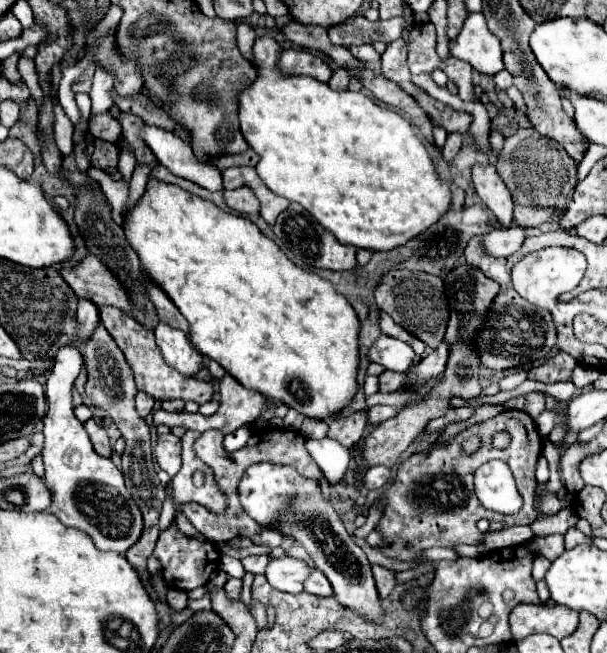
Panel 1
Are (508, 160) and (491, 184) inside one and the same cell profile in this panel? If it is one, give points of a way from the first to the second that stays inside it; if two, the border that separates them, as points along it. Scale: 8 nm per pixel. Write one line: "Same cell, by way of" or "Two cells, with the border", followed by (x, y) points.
Two cells, with the border (495, 164), (499, 176), (501, 176), (503, 182), (505, 182), (505, 184), (509, 187), (509, 190), (513, 195), (514, 225)

